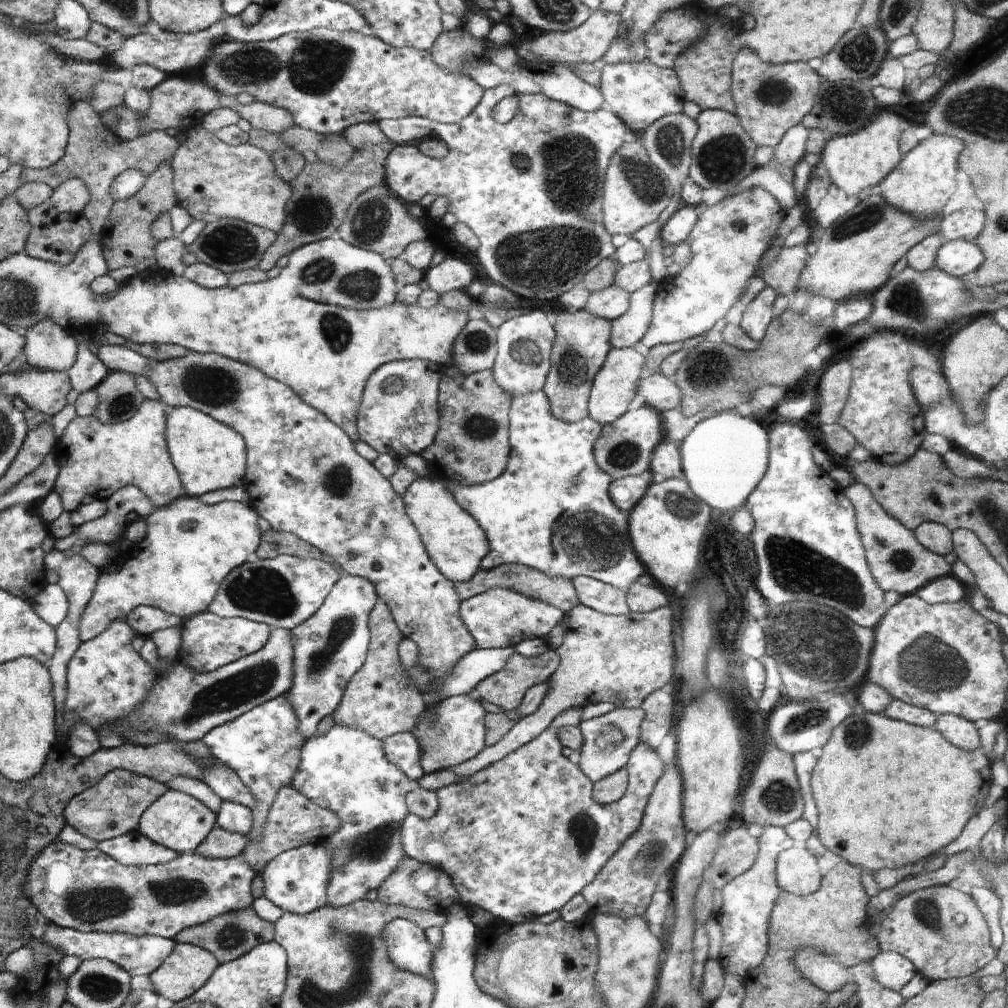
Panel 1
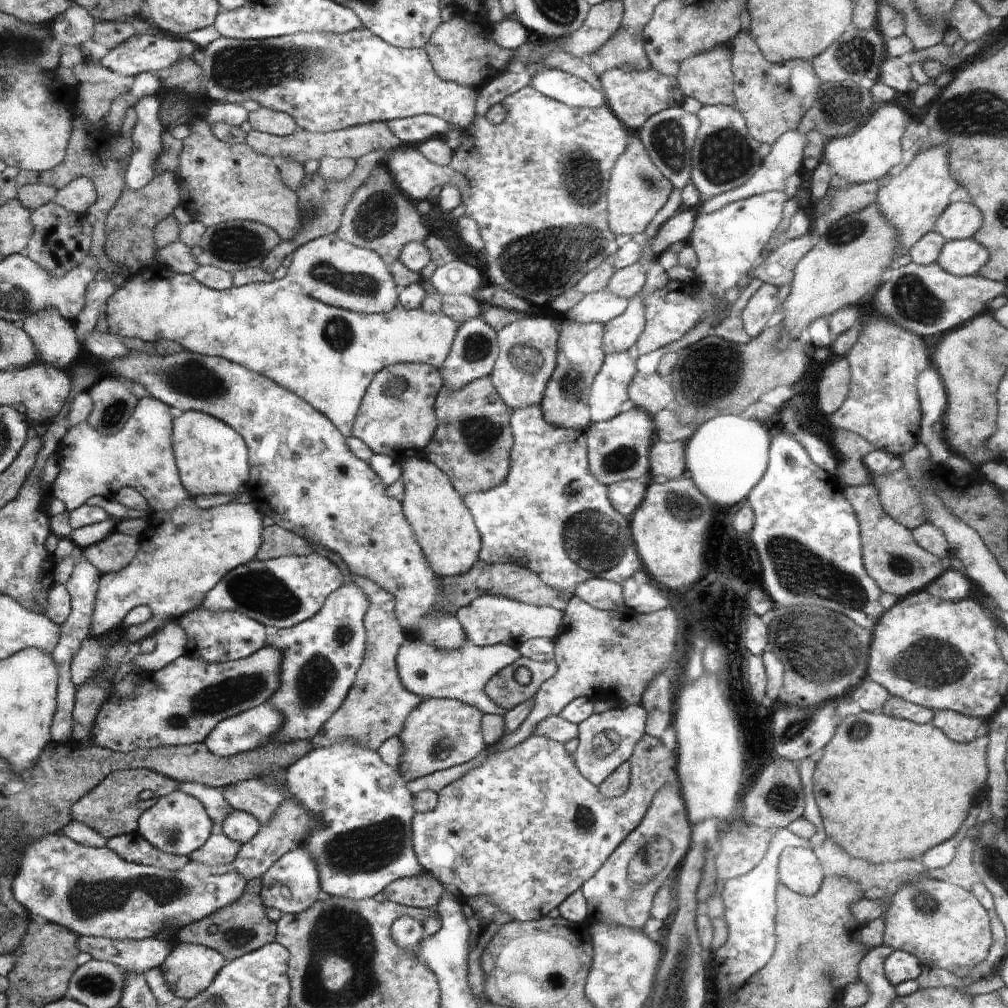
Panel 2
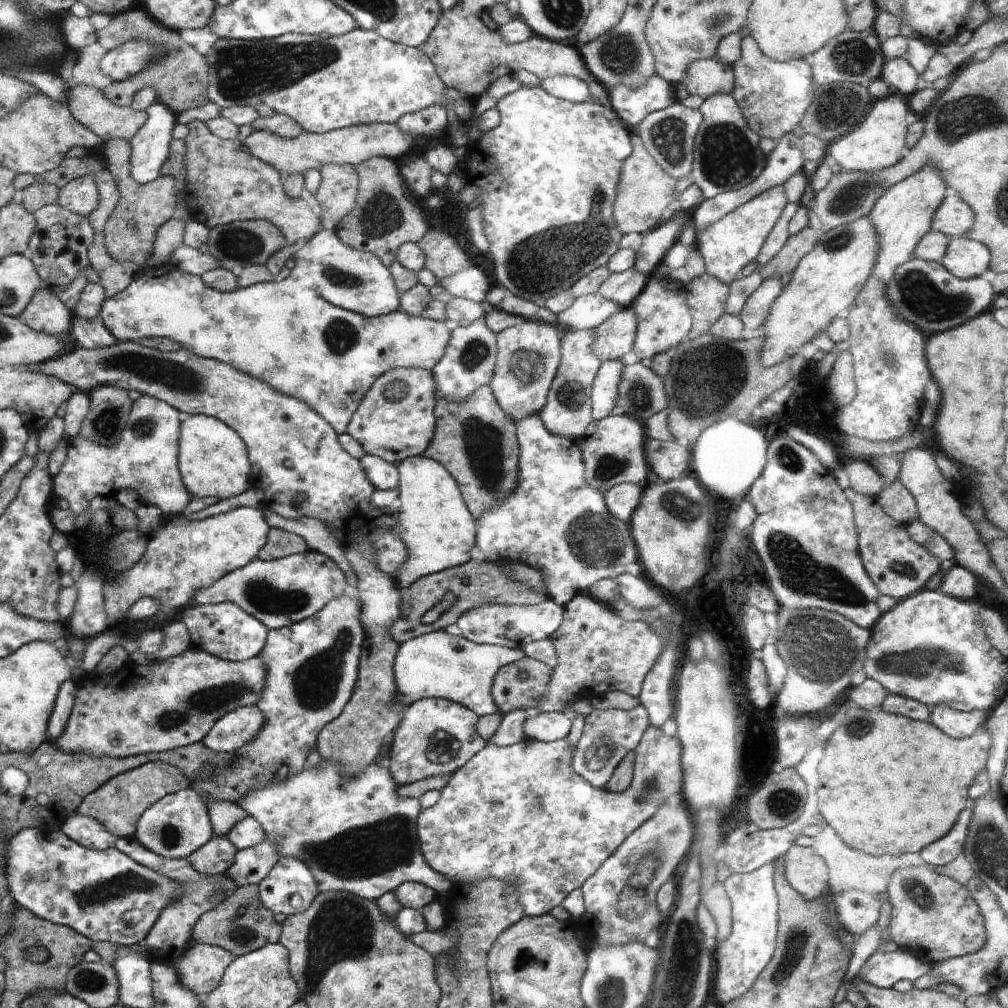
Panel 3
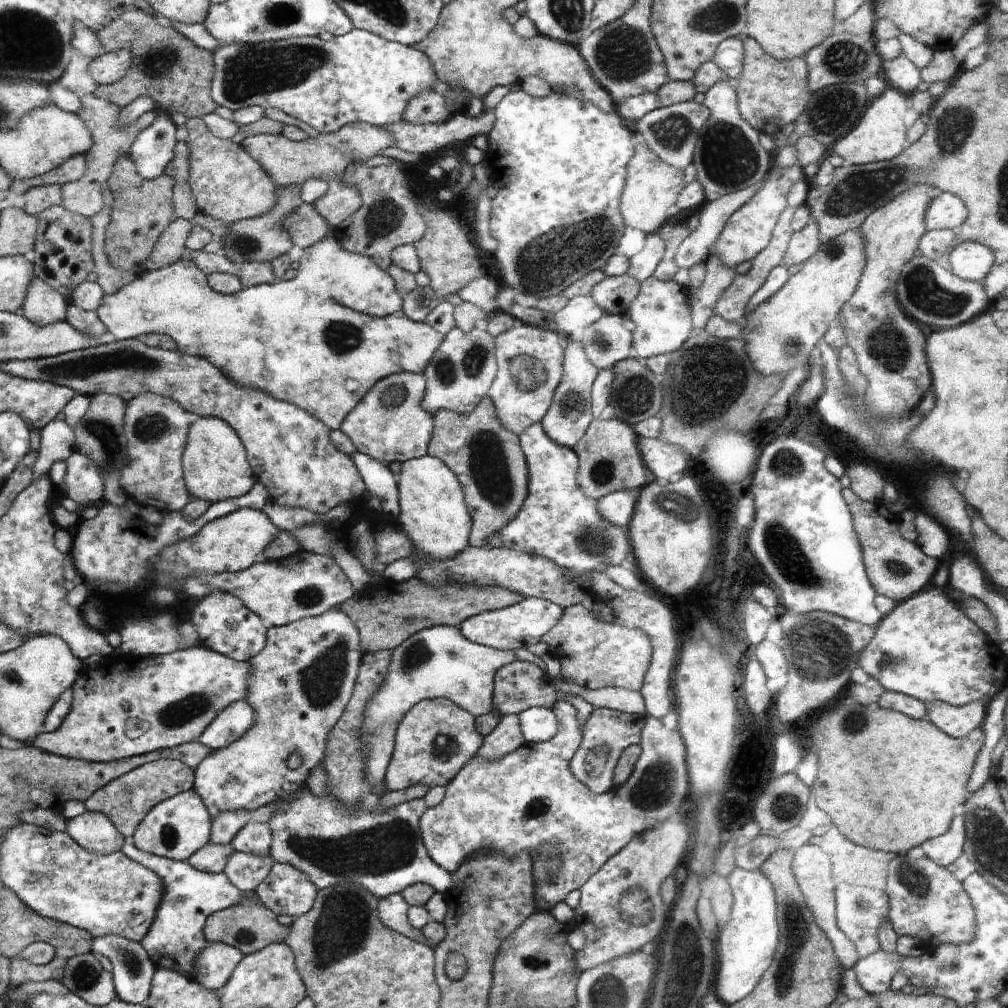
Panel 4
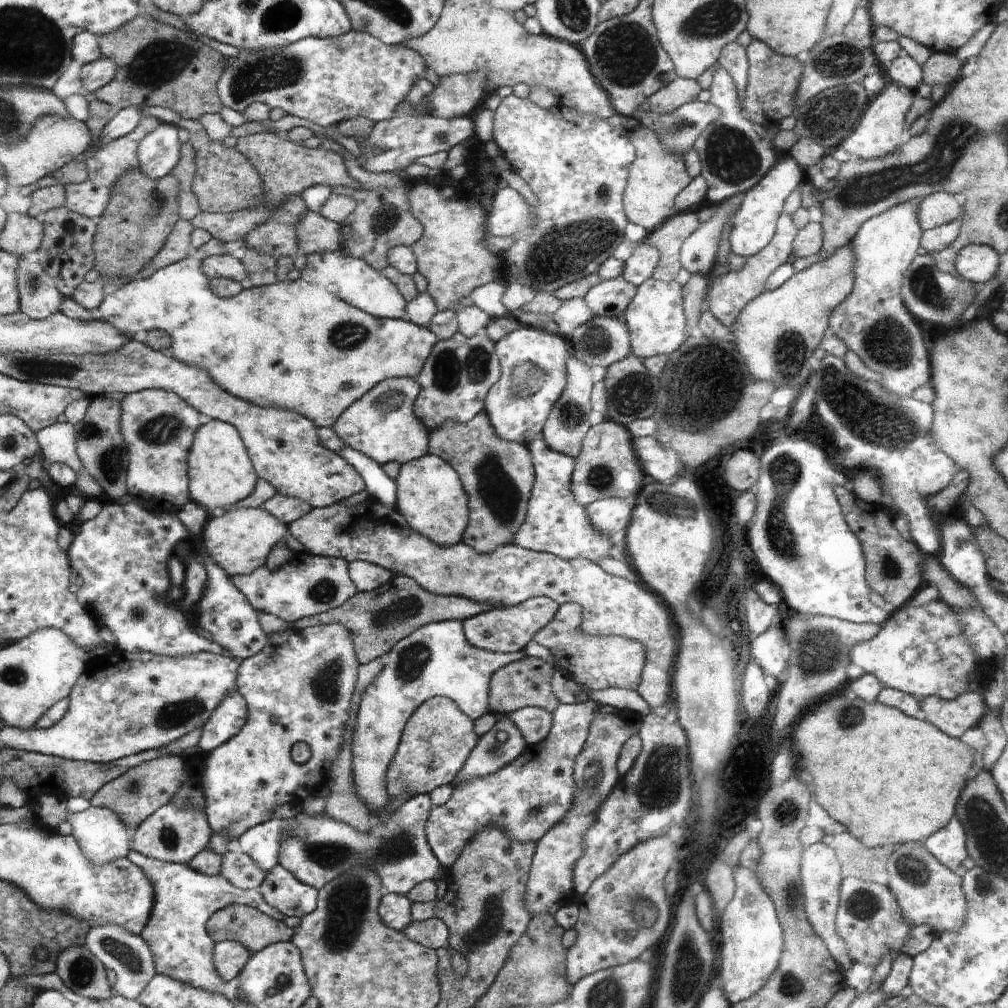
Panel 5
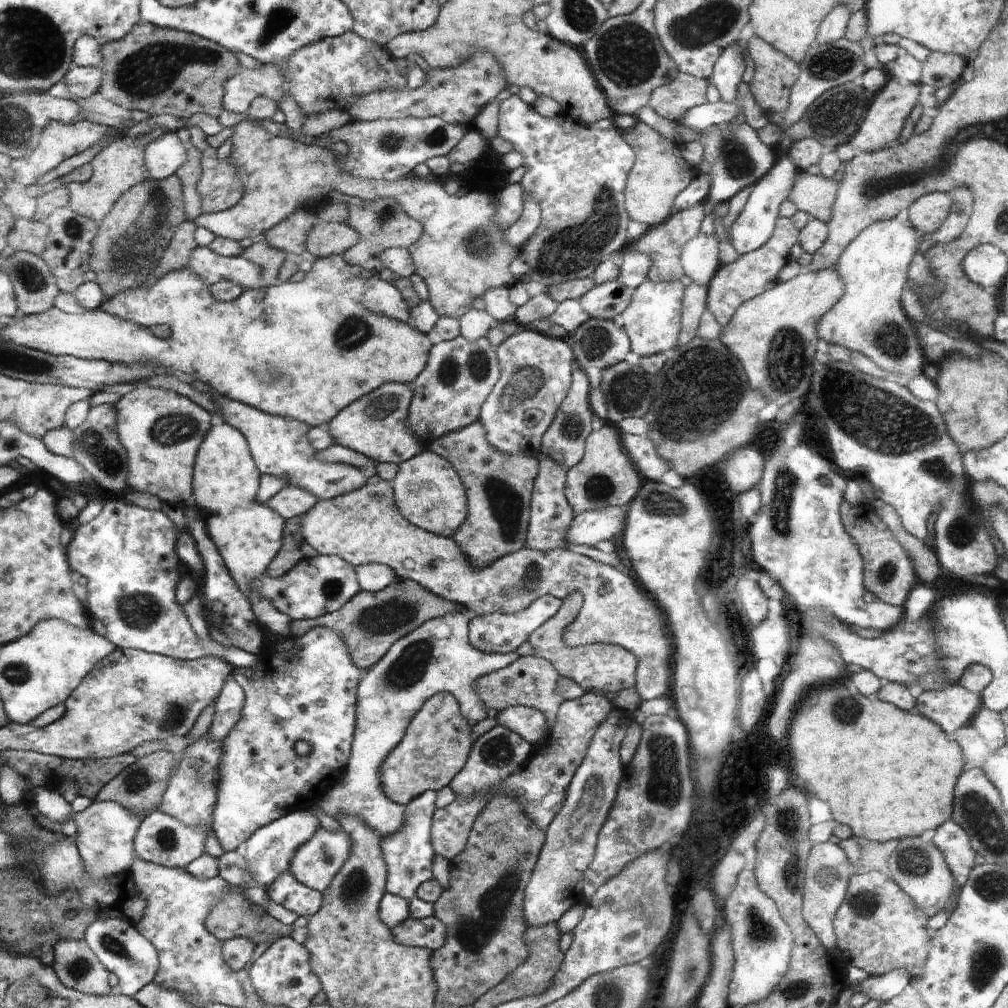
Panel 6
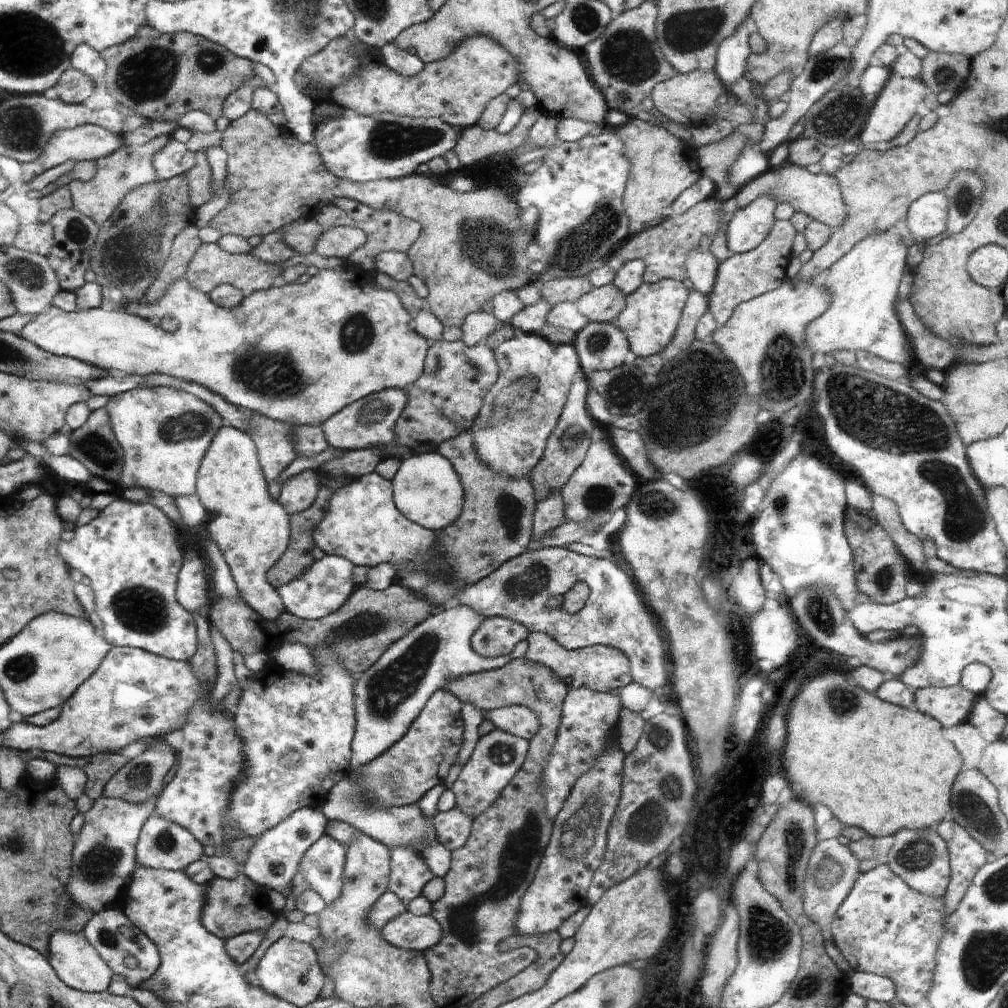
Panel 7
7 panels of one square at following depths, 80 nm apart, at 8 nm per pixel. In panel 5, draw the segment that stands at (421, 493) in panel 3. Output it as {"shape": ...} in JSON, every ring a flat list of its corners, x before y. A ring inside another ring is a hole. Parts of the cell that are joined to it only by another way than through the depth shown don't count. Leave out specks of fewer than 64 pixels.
{"shape":[[428,454,402,465,396,462,384,464,383,468,396,482,397,511,416,534,426,536,438,546,456,546,462,542,462,534,469,522,468,500,460,476,448,462],[354,560,348,563,348,574,358,591,372,591,379,589,395,576,402,576,394,570,384,570,367,561]]}

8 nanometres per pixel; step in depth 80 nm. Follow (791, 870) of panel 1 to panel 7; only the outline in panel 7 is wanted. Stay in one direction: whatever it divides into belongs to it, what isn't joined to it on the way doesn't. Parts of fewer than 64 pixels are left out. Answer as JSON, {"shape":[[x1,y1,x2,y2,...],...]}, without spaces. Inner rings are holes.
{"shape":[[821,840,818,841,818,846,812,852,812,858,808,862,804,881,804,912,806,912,806,916,811,921,814,921,815,925,821,930,825,938,824,947,830,959,836,963,841,971,846,972,847,975,852,972,852,968,831,939,829,924,834,918,839,906,844,902,846,895,850,894,856,879,864,871,861,865,858,858,846,846,842,846,838,840]]}

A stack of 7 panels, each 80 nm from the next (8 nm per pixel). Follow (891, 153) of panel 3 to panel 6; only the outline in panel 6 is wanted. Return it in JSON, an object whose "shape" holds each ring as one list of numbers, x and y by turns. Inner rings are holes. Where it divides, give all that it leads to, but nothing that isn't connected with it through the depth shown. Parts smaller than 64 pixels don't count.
{"shape":[[888,79,884,88,876,96,871,97,860,130,852,136,849,141,850,146,858,148,861,152,874,152,884,149,890,142,898,142,905,121,909,118,912,108,918,103,920,89,920,84,902,84,898,80]]}

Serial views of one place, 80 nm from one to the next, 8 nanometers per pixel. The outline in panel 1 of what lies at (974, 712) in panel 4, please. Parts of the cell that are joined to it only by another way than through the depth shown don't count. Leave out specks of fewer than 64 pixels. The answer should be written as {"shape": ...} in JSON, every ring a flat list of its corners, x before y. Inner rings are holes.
{"shape":[[944,713,939,715,932,728,938,730,946,740,950,740,952,744,956,744,960,748,974,750,981,746,974,721]]}

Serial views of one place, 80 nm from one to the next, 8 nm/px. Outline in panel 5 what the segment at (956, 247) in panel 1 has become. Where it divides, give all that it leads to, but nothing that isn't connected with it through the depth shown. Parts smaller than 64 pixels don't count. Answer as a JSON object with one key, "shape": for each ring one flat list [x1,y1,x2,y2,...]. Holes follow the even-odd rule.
{"shape":[[978,244,964,246,954,260,958,276,972,285,986,284,990,278,996,276,998,266,1000,266,1000,254,990,246]]}

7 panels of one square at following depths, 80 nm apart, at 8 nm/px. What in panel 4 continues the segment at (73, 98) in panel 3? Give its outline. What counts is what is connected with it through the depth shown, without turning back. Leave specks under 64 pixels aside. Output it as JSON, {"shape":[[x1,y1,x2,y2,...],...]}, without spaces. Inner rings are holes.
{"shape":[[82,94,79,98,81,109,77,113,78,118,82,119,82,122,85,122,85,126,92,132,94,146,86,154,88,157,88,168,85,170,85,175,79,180,68,182,61,187,62,202,60,202,60,205,65,210,90,219,94,214,100,212,104,206,102,190,109,181,110,174,113,173,116,160,120,158,120,154,130,153,130,146,133,146,133,143,137,141,138,134,141,134,142,130,146,130,154,122,156,111,146,112,134,124,124,126,120,122,122,108,118,108,116,104,107,102,105,99,97,98,94,94]]}

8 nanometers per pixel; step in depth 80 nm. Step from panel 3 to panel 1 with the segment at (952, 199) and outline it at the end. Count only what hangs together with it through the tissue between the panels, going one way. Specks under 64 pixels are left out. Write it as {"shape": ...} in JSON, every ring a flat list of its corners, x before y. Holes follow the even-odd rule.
{"shape":[[962,207,944,216,937,226,938,232,943,234,946,241,964,239,974,242,982,232,984,214,980,210]]}

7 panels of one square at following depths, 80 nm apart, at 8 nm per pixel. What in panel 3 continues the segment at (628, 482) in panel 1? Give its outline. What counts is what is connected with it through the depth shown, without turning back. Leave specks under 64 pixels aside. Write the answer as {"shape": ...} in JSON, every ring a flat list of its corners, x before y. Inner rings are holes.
{"shape":[[621,483,612,486,610,490,603,493,606,509,618,520,629,524,634,510,640,503,643,492,644,486,640,486,640,484]]}

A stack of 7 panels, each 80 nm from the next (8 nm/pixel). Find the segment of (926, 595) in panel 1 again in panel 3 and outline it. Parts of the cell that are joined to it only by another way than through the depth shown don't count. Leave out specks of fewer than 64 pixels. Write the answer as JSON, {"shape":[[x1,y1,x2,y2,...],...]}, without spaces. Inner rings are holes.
{"shape":[[956,564,946,572,935,591,958,600,973,600,978,592,978,578,970,570]]}

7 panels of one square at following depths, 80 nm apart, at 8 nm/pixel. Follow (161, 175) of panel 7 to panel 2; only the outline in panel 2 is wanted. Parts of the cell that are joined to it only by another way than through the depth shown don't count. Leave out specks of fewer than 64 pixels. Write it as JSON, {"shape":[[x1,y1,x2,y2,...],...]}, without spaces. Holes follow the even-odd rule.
{"shape":[[142,96,138,102,131,102,136,110,136,124,130,136,134,146,130,164,125,170,125,188,140,190,154,178,156,160,162,152,162,134,167,130,160,118,159,96]]}

